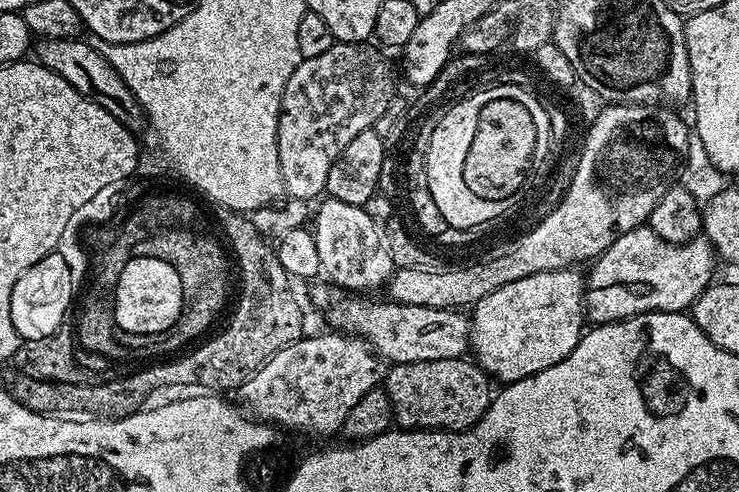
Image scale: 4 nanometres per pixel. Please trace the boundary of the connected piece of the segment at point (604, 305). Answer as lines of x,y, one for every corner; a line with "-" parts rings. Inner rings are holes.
641,226
630,230
626,234
622,234
613,242
610,247
601,252
598,259
595,261
595,268
592,274
593,278
590,278
590,289
586,294
586,306
590,311
590,316
596,319
597,325
610,324
613,320
623,320
626,316
637,316
639,312
684,312
685,310
691,309
692,305
695,304
699,296
704,293
706,286
713,283
714,277
712,277
712,271
716,268
716,260
718,261
718,252
713,247
711,240
704,234
693,236
692,239
685,241
682,244
675,244
669,240
663,240
662,237
647,226

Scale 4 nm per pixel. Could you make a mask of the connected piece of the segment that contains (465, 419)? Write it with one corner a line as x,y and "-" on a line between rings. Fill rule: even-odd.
469,360
392,364
386,372
386,391
395,423
404,430
463,432
465,428
473,428
491,404
494,388
488,385
489,377
479,363

